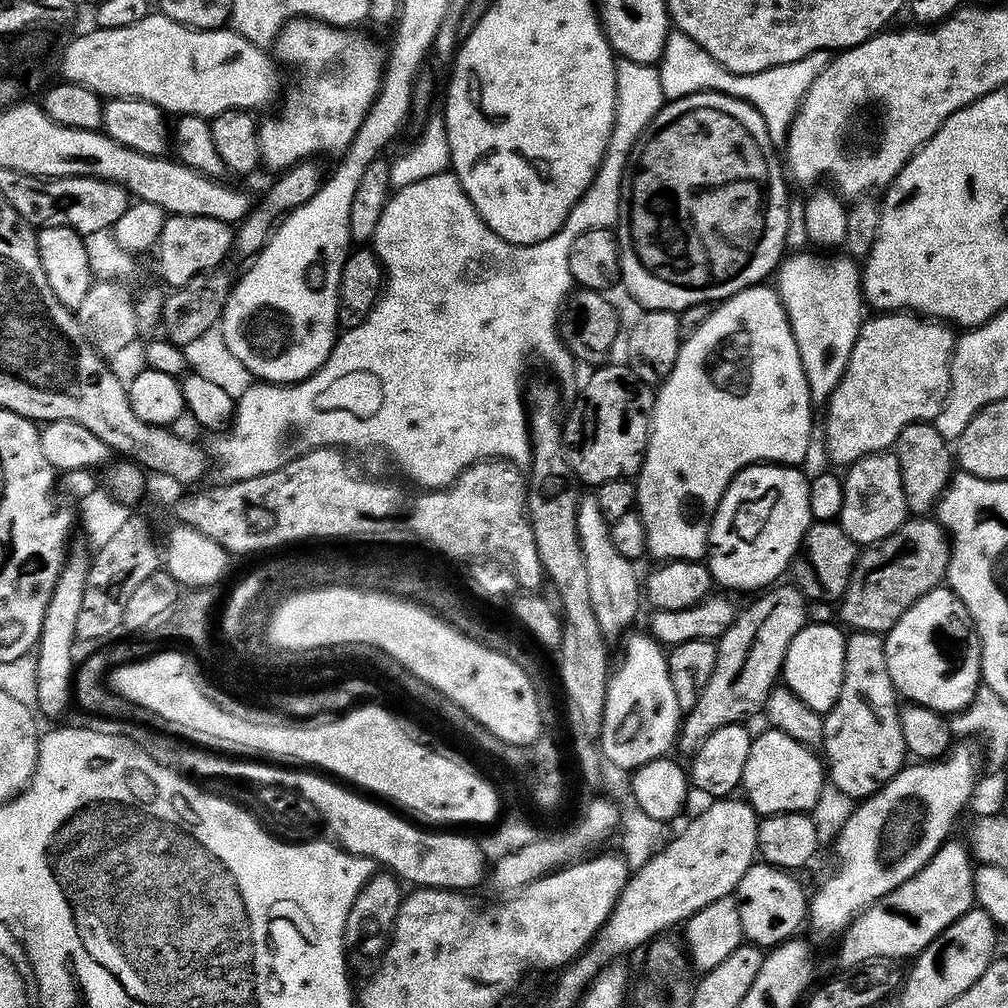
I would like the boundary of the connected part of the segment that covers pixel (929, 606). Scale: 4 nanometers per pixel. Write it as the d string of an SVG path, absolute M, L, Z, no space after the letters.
M941 586L922 594L898 622L884 636L886 670L890 670L890 682L894 682L897 693L905 701L921 704L941 714L963 712L972 703L982 685L980 675L980 639L966 606L956 593L947 586Z

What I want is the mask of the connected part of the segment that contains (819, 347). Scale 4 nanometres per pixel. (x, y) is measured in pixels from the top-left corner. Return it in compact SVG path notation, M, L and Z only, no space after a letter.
M797 251L781 263L774 276L774 287L784 303L812 403L816 406L827 405L830 394L843 378L846 362L850 362L850 350L854 350L862 323L861 269L851 256L836 255L840 254Z

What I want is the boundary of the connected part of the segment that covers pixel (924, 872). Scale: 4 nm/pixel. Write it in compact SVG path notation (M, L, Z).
M949 839L918 874L890 890L876 904L857 914L839 937L841 969L856 970L869 962L911 961L938 934L974 907L974 861L965 845Z

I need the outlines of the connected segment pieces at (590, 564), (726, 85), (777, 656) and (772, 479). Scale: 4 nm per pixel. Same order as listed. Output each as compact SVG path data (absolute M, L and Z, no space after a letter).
M581 495L580 504L577 506L578 520L578 542L582 546L582 554L586 562L586 578L590 578L590 606L594 606L594 618L598 618L598 626L604 631L605 637L612 638L619 634L623 628L628 628L632 624L632 619L636 616L636 611L642 604L642 576L636 573L637 565L628 560L616 549L612 541L612 529L610 521L602 518L602 510L598 510L598 502L595 495Z
M672 30L666 38L666 46L660 55L658 67L665 101L677 100L695 92L721 92L744 100L750 106L754 106L758 114L762 114L772 143L780 146L788 139L788 127L792 125L792 119L800 109L804 95L810 90L818 74L822 74L829 59L828 52L815 52L798 62L774 66L758 74L734 74L718 62L714 62L714 58L710 58L710 54L706 54L706 50L702 50L702 46L694 42L694 38L686 38L686 34Z
M780 582L767 590L761 591L753 604L741 607L736 613L736 621L724 631L719 640L715 641L716 661L714 662L714 674L710 674L710 682L706 682L706 690L698 698L698 706L694 706L692 712L683 717L678 733L678 748L685 754L695 752L704 739L714 730L718 730L727 724L739 724L747 721L747 716L752 716L763 709L766 698L772 688L777 687L784 670L784 655L794 642L794 634L802 630L808 623L809 601L800 592L799 588L791 582Z
M751 464L730 482L708 531L706 563L713 581L719 587L721 584L724 588L755 593L775 585L783 577L780 575L783 572L785 575L791 569L792 559L796 557L802 538L814 522L810 514L809 477L803 476L800 471L799 467L786 464Z

